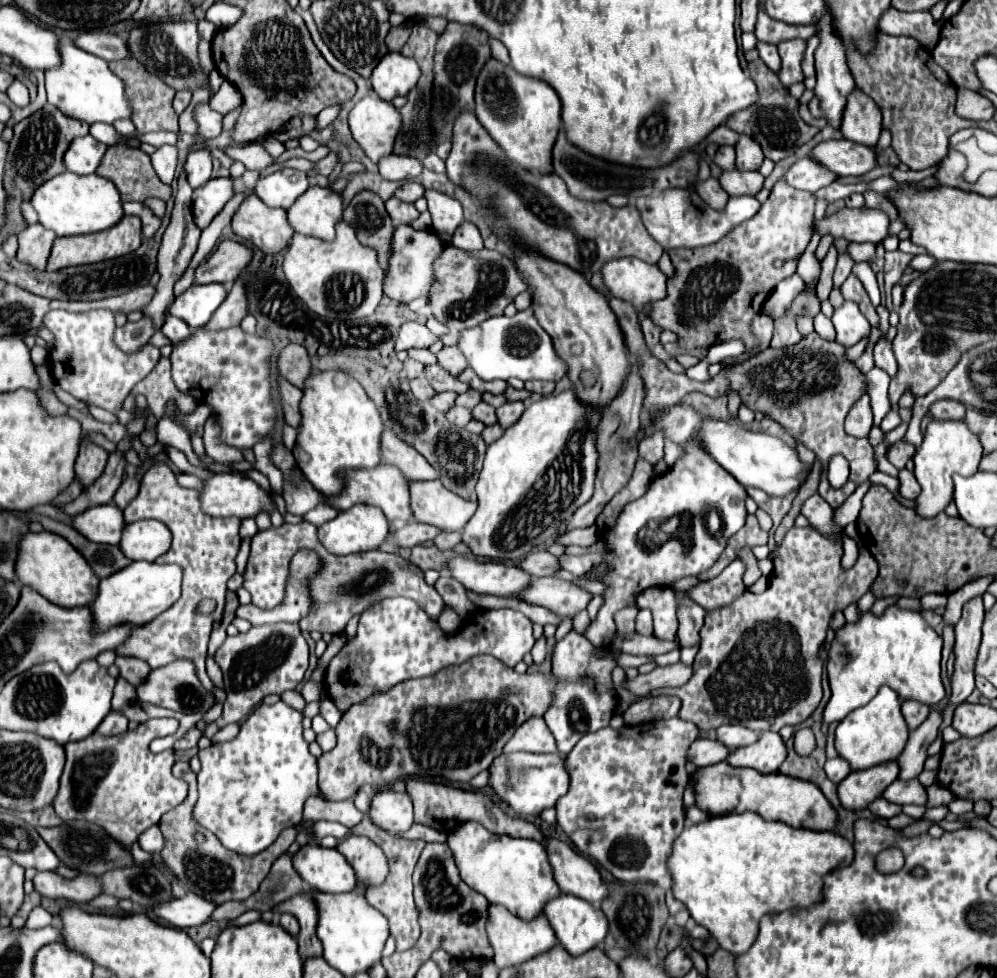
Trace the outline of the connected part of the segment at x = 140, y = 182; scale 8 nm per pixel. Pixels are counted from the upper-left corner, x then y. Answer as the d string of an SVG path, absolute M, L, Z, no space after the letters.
M122 138L120 144L116 146L110 146L102 158L102 164L98 166L96 170L98 176L102 178L108 178L116 184L122 200L136 200L136 202L142 202L146 198L160 198L160 200L168 200L172 196L172 188L168 184L162 184L160 178L156 176L152 164L150 164L150 156L144 154L140 148L128 148L126 146L126 138Z

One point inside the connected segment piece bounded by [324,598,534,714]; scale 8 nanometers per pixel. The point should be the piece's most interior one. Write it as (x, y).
(395, 641)

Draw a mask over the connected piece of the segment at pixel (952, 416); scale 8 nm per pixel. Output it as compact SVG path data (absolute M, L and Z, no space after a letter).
M940 400L930 406L930 414L938 420L960 420L966 414L966 406L958 400Z

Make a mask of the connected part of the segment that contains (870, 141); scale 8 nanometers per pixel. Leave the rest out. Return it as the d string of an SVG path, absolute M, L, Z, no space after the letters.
M856 88L846 104L844 122L840 126L842 136L856 144L874 148L878 144L878 138L882 132L880 122L882 122L882 116L880 116L878 106Z

